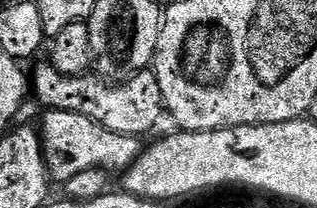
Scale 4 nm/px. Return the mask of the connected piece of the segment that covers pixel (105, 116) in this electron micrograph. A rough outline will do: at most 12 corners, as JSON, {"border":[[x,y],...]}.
{"border":[[42,63],[32,97],[141,138],[164,117],[152,71],[125,83]]}

